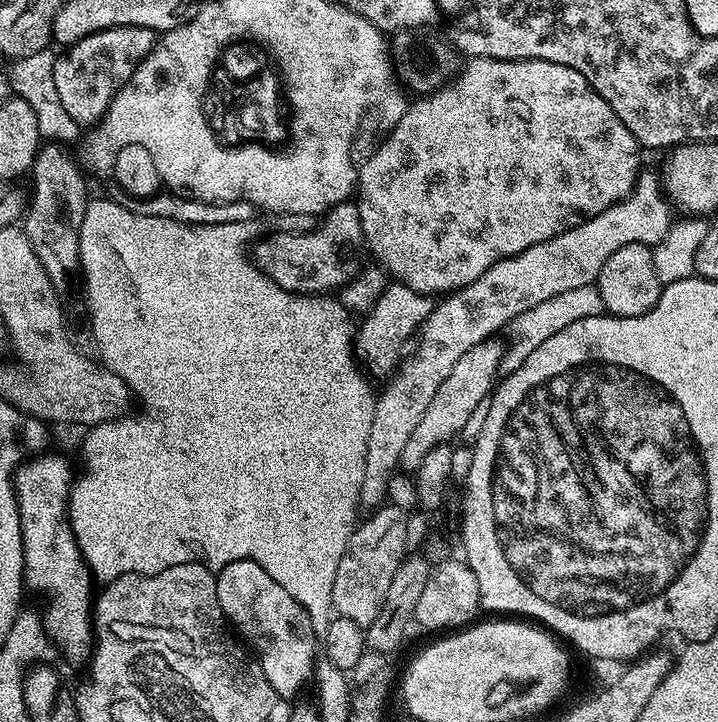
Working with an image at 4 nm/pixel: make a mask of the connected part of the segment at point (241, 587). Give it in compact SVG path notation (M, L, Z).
M253 560L230 562L219 569L216 589L225 617L258 657L277 697L298 695L300 687L313 679L314 671L312 654L316 638L304 608Z

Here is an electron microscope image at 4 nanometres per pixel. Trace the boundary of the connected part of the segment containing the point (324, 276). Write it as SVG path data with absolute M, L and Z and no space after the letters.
M345 202L329 210L311 232L273 232L255 241L250 259L286 291L328 294L334 290L331 288L339 289L349 279L350 273L344 269L344 247L361 236L360 209L355 203Z

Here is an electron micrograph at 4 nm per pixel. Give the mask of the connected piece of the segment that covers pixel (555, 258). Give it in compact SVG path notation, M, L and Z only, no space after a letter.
M648 170L641 171L636 178L636 186L632 193L620 203L602 210L594 218L584 221L576 228L566 230L546 242L538 242L526 250L522 250L517 256L511 256L505 260L499 260L486 274L479 276L474 282L470 282L464 288L454 293L445 295L440 305L438 303L431 309L424 323L420 325L418 339L415 341L416 349L409 351L399 363L399 367L392 372L389 384L385 386L384 393L380 392L375 397L376 409L371 423L370 438L366 442L366 474L362 478L362 490L360 491L361 505L368 510L375 510L389 499L388 484L394 473L400 468L402 450L406 450L406 441L418 422L422 422L422 414L426 414L426 406L430 406L434 394L438 394L438 386L446 382L446 374L454 370L454 362L470 350L470 346L478 346L478 342L495 337L496 331L507 329L508 325L518 314L526 314L530 306L538 306L538 302L546 302L546 298L554 298L554 294L566 294L566 290L574 290L577 286L596 284L600 278L602 266L606 266L606 258L614 254L614 250L622 250L622 246L631 244L647 244L655 246L668 234L668 229L674 223L674 216L668 213L669 201L662 191L661 181Z

